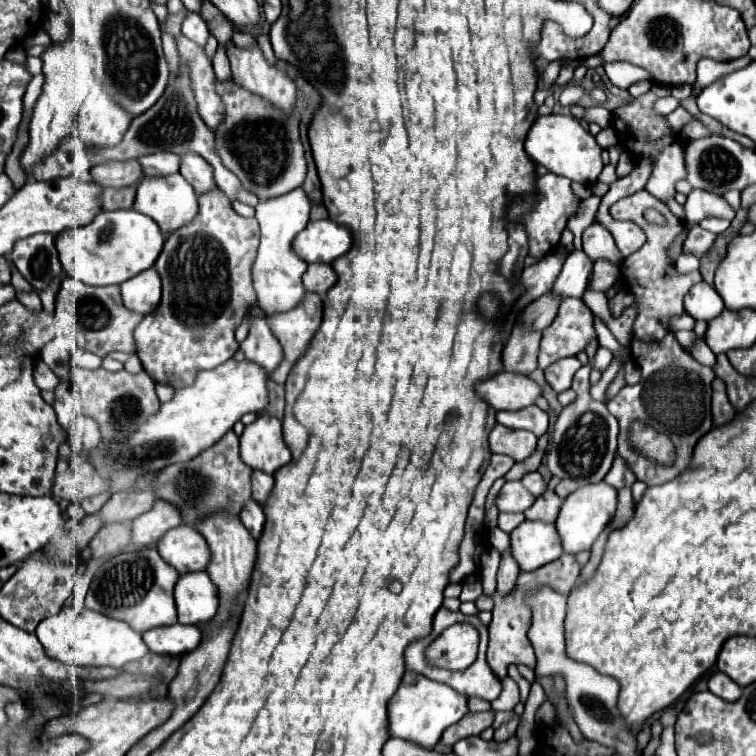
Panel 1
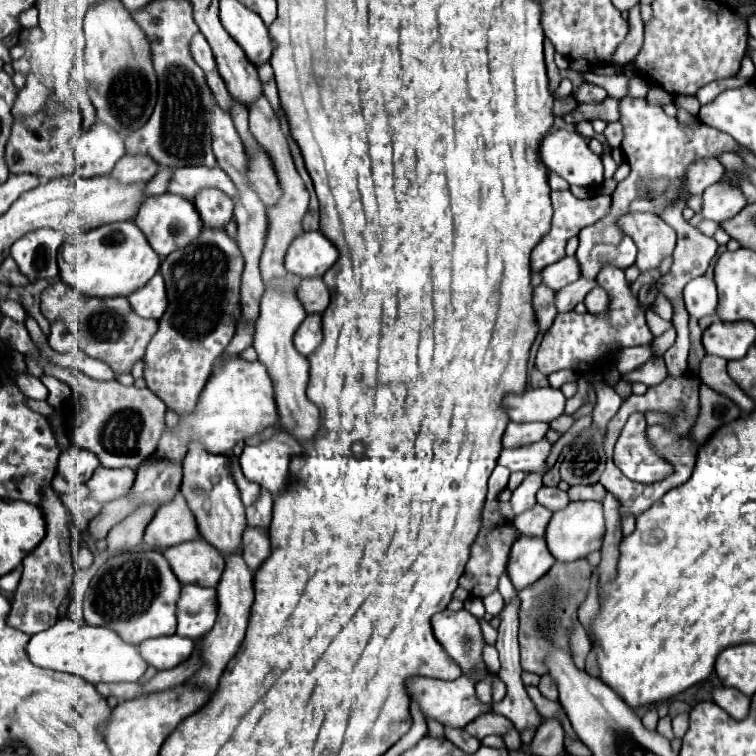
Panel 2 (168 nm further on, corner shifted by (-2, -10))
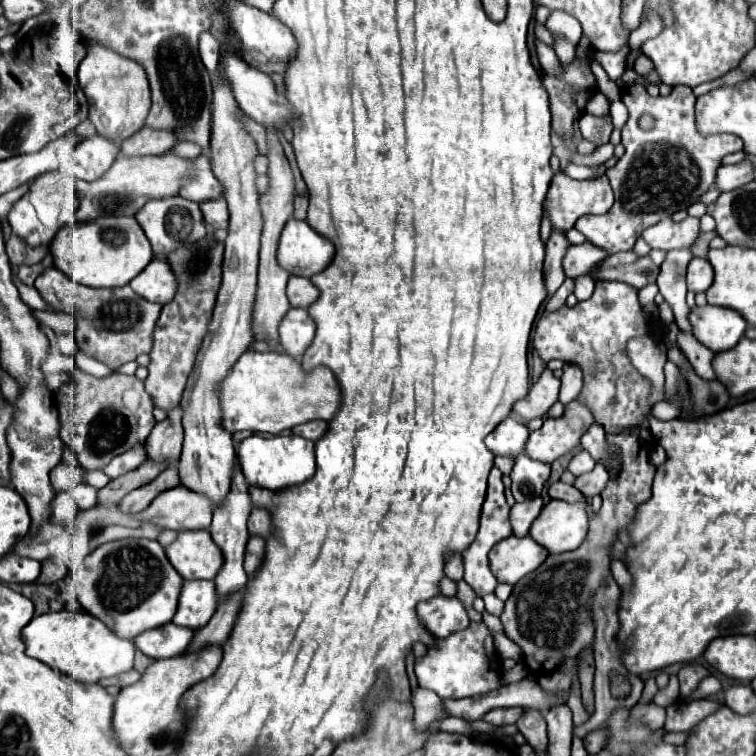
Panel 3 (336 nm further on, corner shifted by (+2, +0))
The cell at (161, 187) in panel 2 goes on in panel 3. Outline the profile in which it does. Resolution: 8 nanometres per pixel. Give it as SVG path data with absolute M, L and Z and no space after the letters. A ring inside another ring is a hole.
M186 141L186 143L178 143L172 149L172 153L182 157L182 159L186 159L186 161L190 161L190 159L196 159L200 155L200 147L198 145L188 145L188 141Z

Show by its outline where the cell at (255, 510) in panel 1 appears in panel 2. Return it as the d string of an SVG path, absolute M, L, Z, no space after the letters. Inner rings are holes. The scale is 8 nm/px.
M248 527L242 535L242 553L250 571L256 571L256 567L260 567L260 563L270 555L268 533L264 529Z

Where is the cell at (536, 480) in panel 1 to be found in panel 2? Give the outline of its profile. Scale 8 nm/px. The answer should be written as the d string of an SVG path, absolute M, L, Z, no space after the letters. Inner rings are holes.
M542 487L538 491L538 503L550 511L558 511L558 509L564 509L570 503L570 499L558 487Z

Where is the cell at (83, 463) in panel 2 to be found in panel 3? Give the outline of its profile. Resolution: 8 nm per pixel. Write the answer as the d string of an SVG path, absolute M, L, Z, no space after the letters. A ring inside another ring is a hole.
M60 463L58 467L55 467L50 473L50 481L54 485L54 491L60 493L60 491L68 491L74 483L78 483L78 479L82 479L86 473L84 467L72 467L72 465L66 465L66 463Z

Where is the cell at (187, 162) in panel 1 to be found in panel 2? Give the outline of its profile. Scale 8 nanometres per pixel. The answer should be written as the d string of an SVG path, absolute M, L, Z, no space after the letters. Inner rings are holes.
M204 189L198 193L198 197L194 199L194 205L202 217L204 227L212 227L212 229L224 229L230 219L232 219L232 209L234 203L228 195L224 195L222 191L216 189Z

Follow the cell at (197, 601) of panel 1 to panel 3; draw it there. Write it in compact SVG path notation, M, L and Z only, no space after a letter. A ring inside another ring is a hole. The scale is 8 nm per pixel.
M196 579L184 581L178 611L172 623L180 627L200 629L210 621L216 607L218 601L216 601L216 589L212 581L196 581Z

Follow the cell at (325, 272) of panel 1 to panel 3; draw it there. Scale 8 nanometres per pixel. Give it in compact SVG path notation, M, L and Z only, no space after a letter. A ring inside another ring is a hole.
M298 275L290 277L286 293L288 293L288 301L292 307L310 307L320 295L320 291L312 285L310 279L298 277Z

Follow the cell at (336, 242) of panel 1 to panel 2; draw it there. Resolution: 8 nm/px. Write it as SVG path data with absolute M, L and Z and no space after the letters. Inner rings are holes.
M306 231L290 243L284 265L302 279L314 279L322 277L336 259L338 249L320 231Z

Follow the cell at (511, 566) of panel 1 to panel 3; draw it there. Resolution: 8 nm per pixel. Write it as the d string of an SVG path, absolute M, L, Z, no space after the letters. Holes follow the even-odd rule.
M524 709L522 717L516 723L518 731L526 737L526 741L534 747L536 753L544 753L548 745L546 737L546 721L538 709Z

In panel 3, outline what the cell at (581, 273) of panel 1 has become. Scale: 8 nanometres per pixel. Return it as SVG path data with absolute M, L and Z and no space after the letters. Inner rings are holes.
M632 85L622 91L622 103L630 113L630 119L622 129L626 153L606 171L610 185L616 191L616 201L608 213L584 215L576 221L576 229L586 241L604 249L608 255L630 251L648 225L698 201L698 197L712 187L722 157L744 149L742 139L736 135L702 135L698 131L694 113L696 95L690 87L678 85L668 97L650 97L642 85ZM642 115L652 115L654 127L650 131L640 129L638 121ZM624 207L630 207L630 211Z

